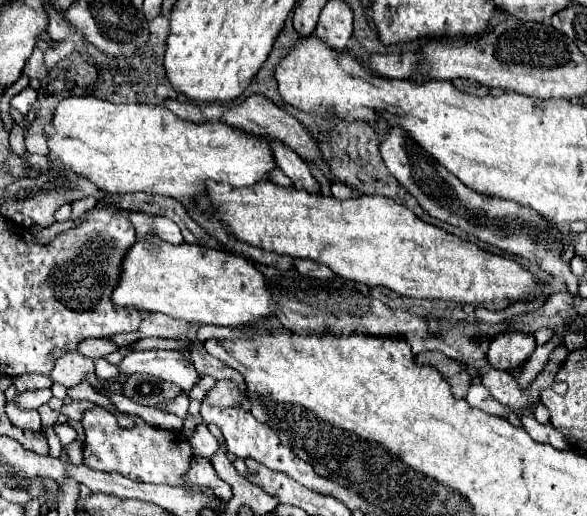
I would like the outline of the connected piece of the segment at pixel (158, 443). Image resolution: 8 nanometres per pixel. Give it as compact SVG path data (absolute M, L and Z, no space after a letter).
M93 406L91 410L85 412L83 416L83 428L85 428L85 446L83 446L83 464L93 468L93 470L105 470L105 472L119 472L129 480L139 480L139 482L151 482L151 484L169 484L169 486L179 486L189 492L201 492L207 498L217 498L213 490L199 488L199 486L189 486L185 480L185 474L189 472L193 450L191 444L185 436L179 432L163 430L149 426L147 422L139 420L133 430L121 428L115 420L113 414L109 414L101 406Z

